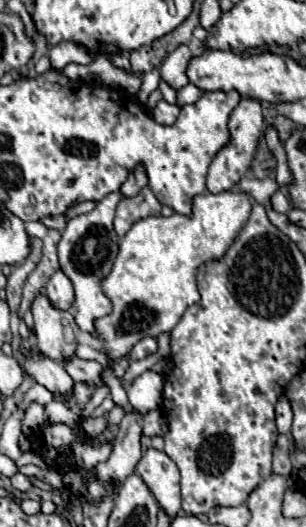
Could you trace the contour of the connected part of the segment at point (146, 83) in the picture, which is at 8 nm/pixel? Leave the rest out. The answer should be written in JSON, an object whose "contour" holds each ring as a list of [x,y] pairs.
{"contour":[[[153,69],[148,74],[143,76],[143,83],[138,92],[138,97],[136,95],[137,101],[140,104],[145,104],[148,100],[148,97],[152,91],[156,90],[159,86],[160,73],[159,69]]]}

